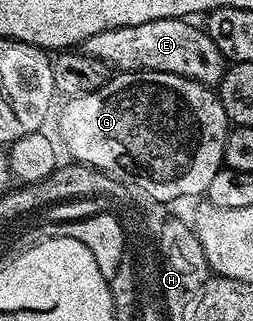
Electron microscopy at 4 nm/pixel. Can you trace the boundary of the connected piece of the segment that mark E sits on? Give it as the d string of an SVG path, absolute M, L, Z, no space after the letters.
M187 18L146 21L133 27L106 29L90 37L82 45L84 54L99 57L109 68L122 71L165 71L178 77L198 81L213 89L219 88L226 70L224 54L214 45L203 26L195 27Z

